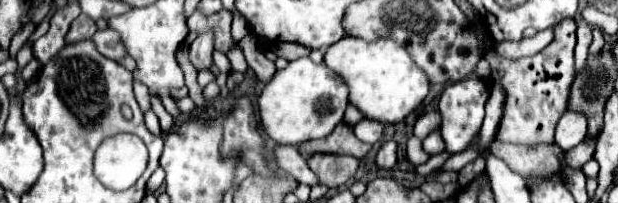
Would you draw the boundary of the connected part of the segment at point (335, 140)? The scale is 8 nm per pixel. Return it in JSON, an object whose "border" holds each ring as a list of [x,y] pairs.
{"border":[[[339,124],[331,136],[325,136],[323,140],[311,140],[303,142],[299,146],[299,152],[303,156],[315,154],[315,152],[333,152],[333,154],[351,154],[355,158],[365,158],[367,152],[371,150],[371,144],[363,144],[355,134],[353,128],[347,124]]]}

